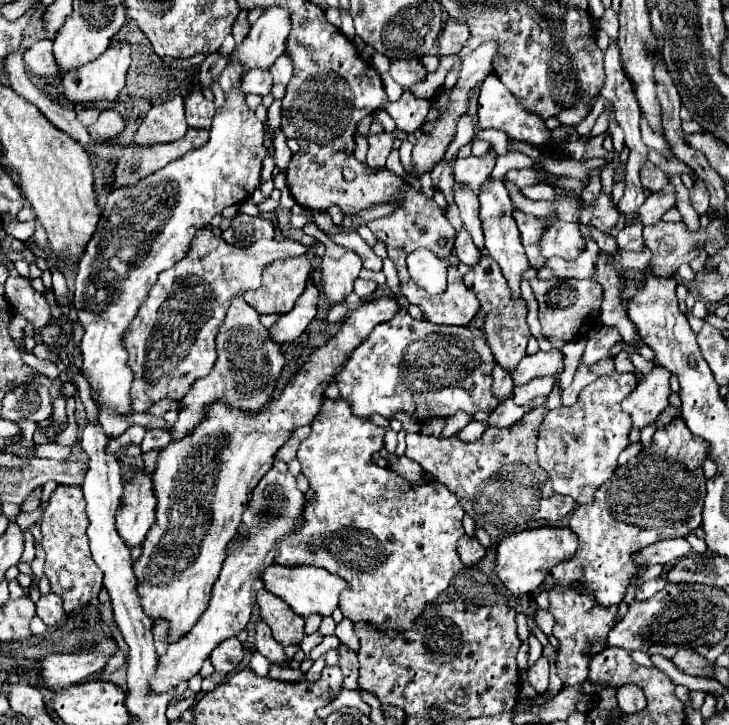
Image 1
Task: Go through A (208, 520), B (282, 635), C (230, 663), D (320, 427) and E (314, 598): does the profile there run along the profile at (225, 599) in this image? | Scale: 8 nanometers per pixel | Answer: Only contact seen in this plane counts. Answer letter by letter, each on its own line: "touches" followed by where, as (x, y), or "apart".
A: touches (207, 604)
B: touches (253, 592)
C: touches (219, 643)
D: touches (288, 533)
E: touches (263, 572)

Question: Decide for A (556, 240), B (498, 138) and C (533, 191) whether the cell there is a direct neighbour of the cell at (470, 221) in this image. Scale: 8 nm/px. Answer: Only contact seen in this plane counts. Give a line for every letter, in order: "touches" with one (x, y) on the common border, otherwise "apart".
A: apart
B: apart
C: apart

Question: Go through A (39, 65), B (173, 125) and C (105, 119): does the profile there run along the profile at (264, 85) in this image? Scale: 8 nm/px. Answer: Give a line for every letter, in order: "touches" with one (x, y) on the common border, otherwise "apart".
A: apart
B: apart
C: apart

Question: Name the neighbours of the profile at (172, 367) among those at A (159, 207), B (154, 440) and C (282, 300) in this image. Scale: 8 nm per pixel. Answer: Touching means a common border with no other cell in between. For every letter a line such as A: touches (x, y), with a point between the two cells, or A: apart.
A: touches (124, 337)
B: apart
C: touches (265, 267)

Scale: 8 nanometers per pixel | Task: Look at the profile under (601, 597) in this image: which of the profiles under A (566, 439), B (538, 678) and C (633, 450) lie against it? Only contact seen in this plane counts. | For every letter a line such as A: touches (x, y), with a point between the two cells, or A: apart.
A: touches (598, 488)
B: apart
C: touches (631, 458)

